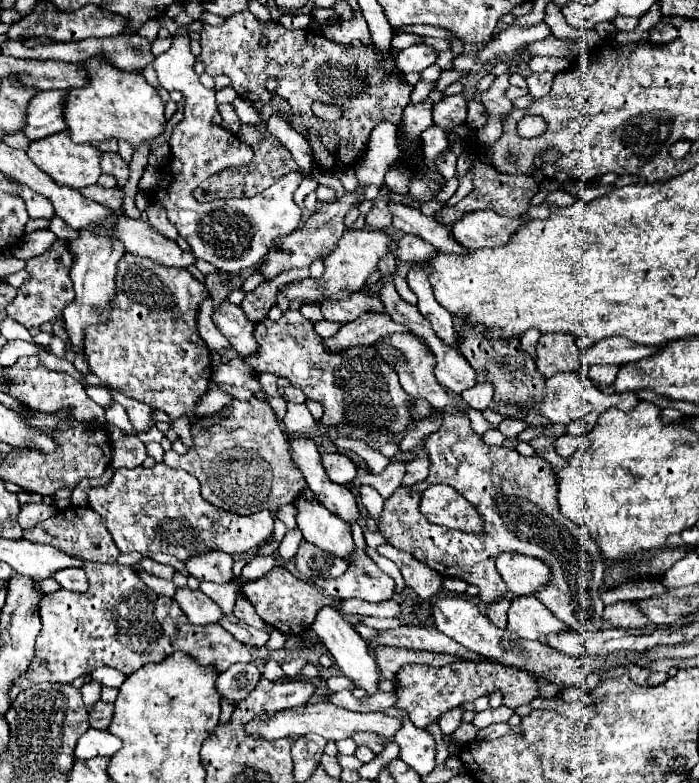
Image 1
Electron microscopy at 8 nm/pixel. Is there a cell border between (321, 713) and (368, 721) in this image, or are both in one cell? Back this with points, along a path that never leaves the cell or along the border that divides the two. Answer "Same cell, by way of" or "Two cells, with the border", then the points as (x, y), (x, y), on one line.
Same cell, by way of (345, 723)

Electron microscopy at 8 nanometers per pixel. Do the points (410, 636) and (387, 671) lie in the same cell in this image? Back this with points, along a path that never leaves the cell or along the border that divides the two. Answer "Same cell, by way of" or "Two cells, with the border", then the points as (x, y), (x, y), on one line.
Two cells, with the border (371, 649), (379, 645), (386, 645), (447, 654), (457, 656), (457, 659)

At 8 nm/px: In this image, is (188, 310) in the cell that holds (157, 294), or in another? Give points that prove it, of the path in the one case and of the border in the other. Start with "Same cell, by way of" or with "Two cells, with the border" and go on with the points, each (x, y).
Same cell, by way of (172, 299)

